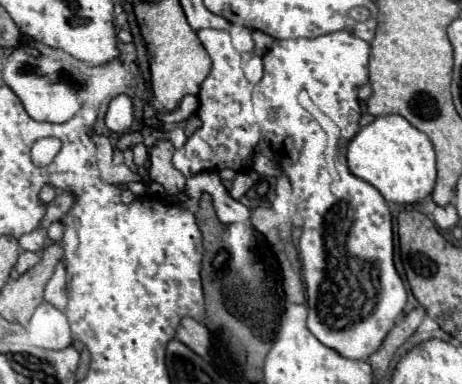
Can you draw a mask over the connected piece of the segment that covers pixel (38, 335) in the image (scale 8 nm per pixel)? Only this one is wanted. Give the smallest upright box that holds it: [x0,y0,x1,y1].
[26,302,72,350]

